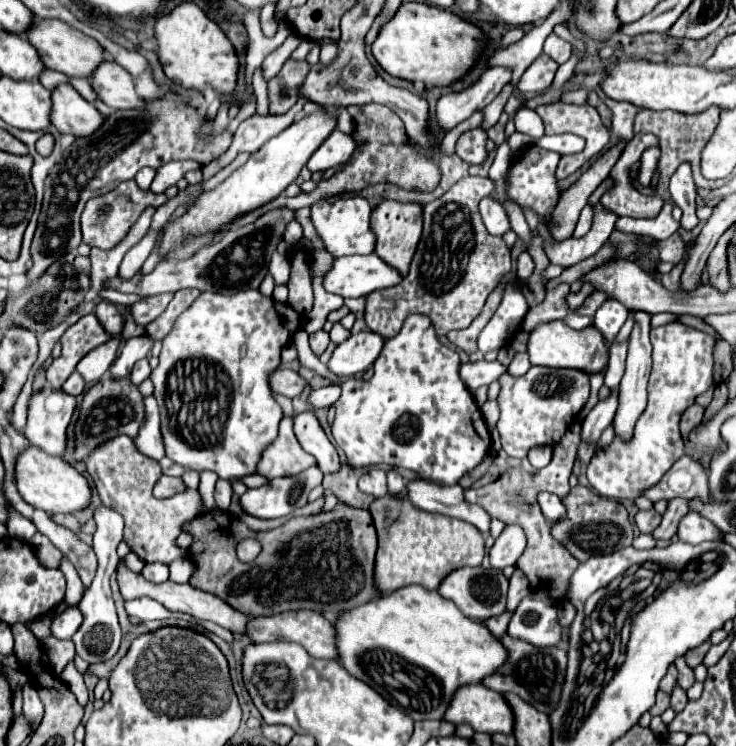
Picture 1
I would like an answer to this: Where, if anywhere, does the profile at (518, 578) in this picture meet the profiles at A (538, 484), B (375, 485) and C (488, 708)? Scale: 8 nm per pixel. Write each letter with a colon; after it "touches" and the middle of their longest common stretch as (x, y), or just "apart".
A: touches (527, 578)
B: apart
C: apart

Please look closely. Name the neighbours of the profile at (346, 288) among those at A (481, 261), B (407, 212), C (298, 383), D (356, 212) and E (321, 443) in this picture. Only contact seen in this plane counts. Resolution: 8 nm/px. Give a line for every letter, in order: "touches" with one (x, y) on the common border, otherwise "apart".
A: touches (384, 288)
B: touches (388, 264)
C: apart
D: touches (354, 254)
E: apart

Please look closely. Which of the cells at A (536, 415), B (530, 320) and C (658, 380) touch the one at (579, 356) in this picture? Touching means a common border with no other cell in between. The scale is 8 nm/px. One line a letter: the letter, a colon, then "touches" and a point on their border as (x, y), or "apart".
A: touches (562, 367)
B: touches (546, 322)
C: apart

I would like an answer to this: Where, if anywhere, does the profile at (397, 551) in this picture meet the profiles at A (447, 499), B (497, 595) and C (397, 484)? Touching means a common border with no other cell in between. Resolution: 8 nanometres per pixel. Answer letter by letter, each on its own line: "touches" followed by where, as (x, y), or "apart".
A: touches (445, 515)
B: touches (456, 569)
C: touches (396, 496)

